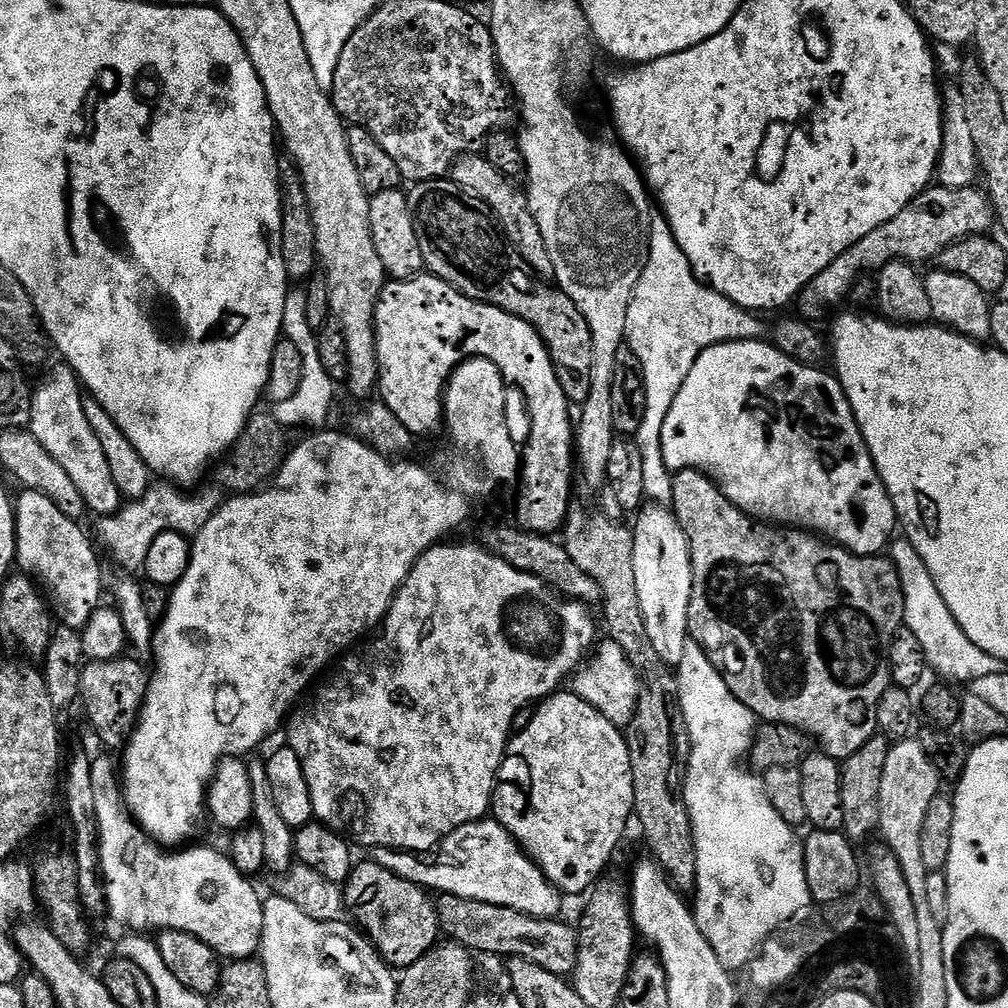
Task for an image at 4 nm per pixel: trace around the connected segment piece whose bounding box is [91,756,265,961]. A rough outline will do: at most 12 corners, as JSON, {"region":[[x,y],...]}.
{"region":[[91,766],[110,916],[255,957],[265,901],[231,859],[165,850]]}

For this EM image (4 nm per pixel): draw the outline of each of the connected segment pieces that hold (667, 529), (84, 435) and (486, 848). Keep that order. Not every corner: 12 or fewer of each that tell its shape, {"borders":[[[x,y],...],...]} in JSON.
{"borders":[[[656,502],[632,529],[646,634],[677,668],[689,640],[692,551]],[[57,362],[32,393],[30,431],[89,513],[122,497],[90,430],[76,371]],[[495,818],[370,860],[436,894],[538,919],[560,889]]]}

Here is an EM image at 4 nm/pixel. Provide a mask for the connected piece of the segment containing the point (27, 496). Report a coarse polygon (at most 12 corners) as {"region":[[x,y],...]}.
{"region":[[29,489],[14,504],[17,567],[81,631],[102,602],[82,526]]}

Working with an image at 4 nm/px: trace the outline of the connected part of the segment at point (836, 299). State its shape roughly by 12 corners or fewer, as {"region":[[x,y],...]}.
{"region":[[929,186],[798,297],[840,304],[863,272],[935,261],[994,228],[987,191]]}

